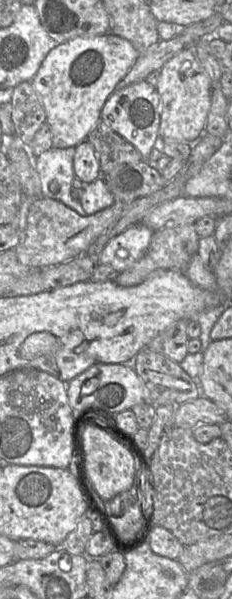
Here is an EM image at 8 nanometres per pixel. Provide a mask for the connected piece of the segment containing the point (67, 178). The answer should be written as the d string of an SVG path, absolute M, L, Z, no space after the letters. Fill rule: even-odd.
M32 144L27 149L27 157L29 162L31 166L36 169L39 175L41 196L60 201L77 212L79 215L84 216L86 213L81 205L80 200L76 200L71 196L72 182L76 178L73 170L74 154L75 148L60 149L52 147L38 156L36 156L32 151ZM52 182L57 182L59 186L59 189L56 193L52 192L49 188Z

